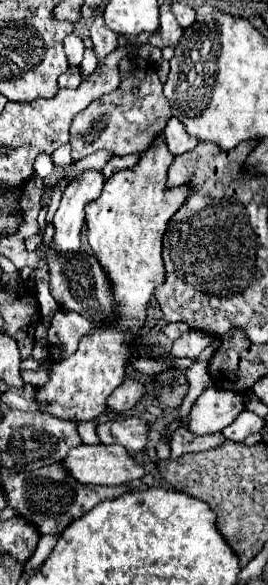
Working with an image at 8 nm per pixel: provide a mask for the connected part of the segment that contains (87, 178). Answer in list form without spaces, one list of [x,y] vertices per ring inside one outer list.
[[[87,170],[77,182],[71,182],[61,198],[61,204],[53,216],[55,236],[53,244],[59,254],[79,250],[79,232],[85,222],[85,206],[93,198],[101,196],[103,174],[97,170]]]

